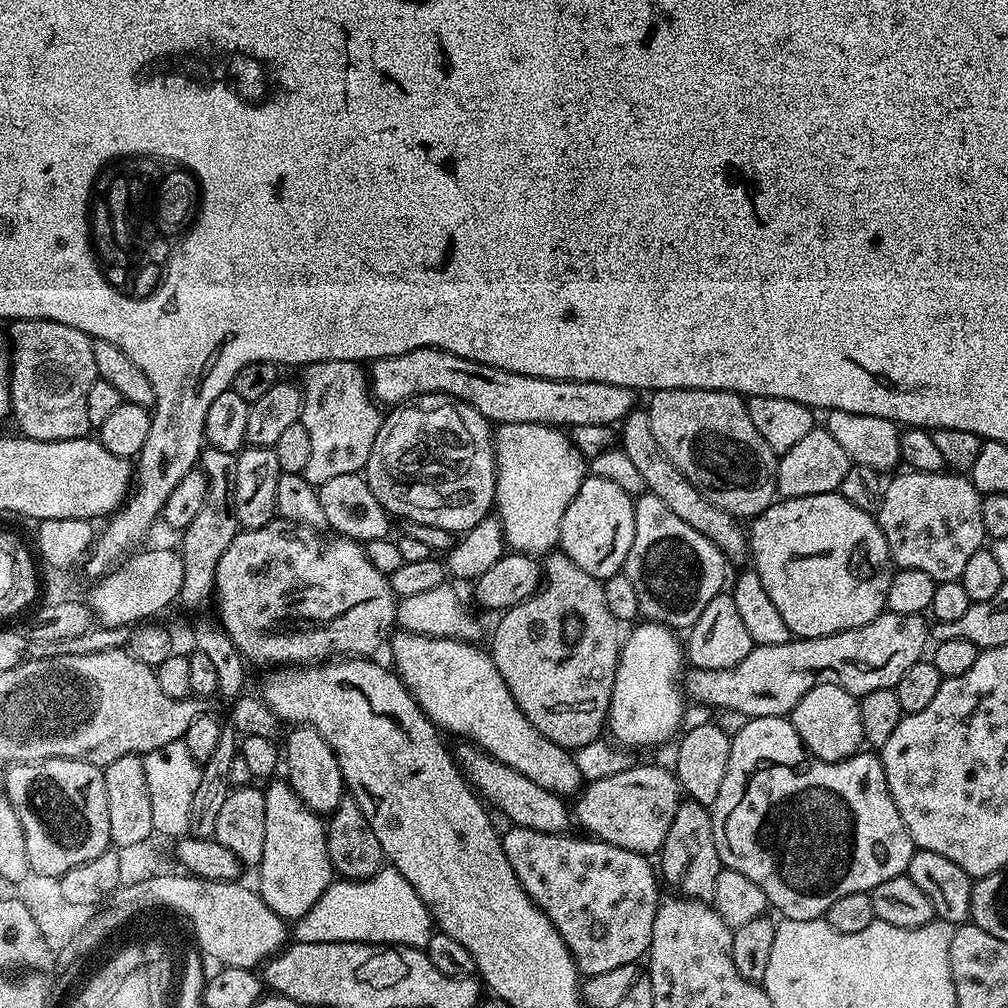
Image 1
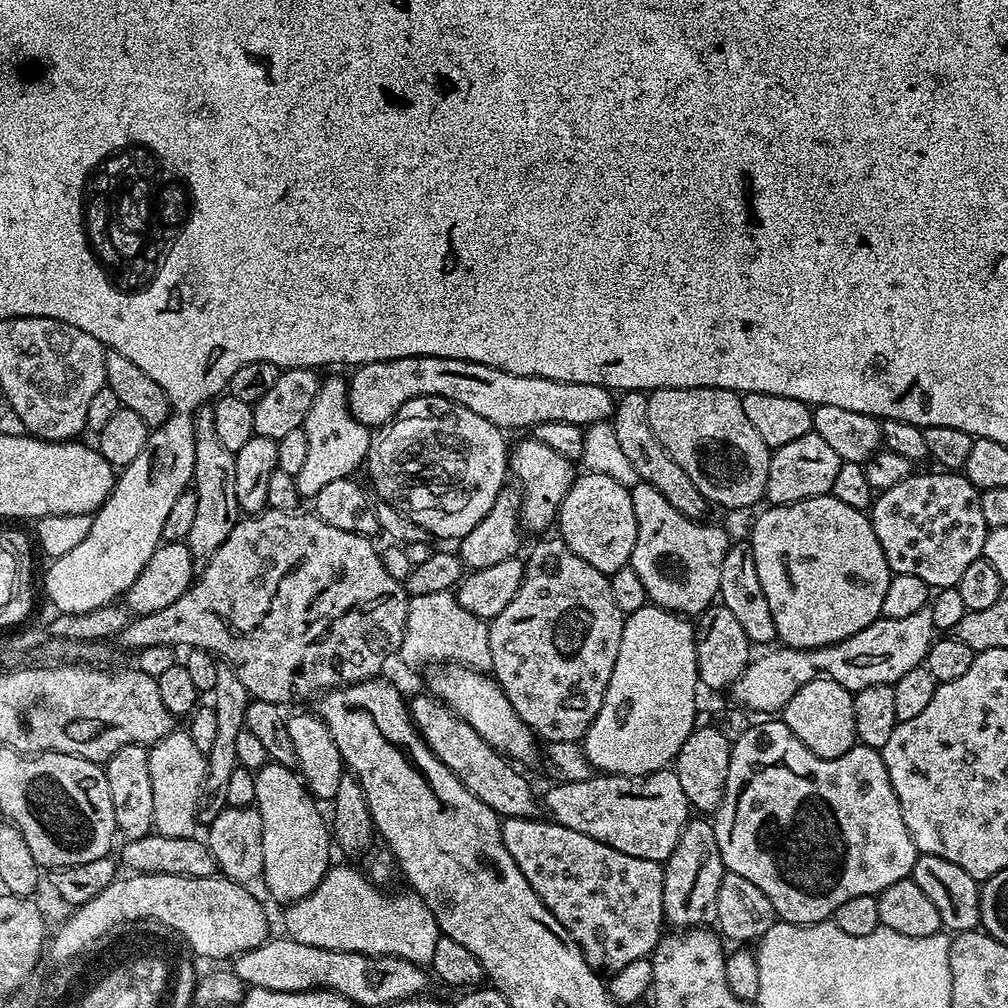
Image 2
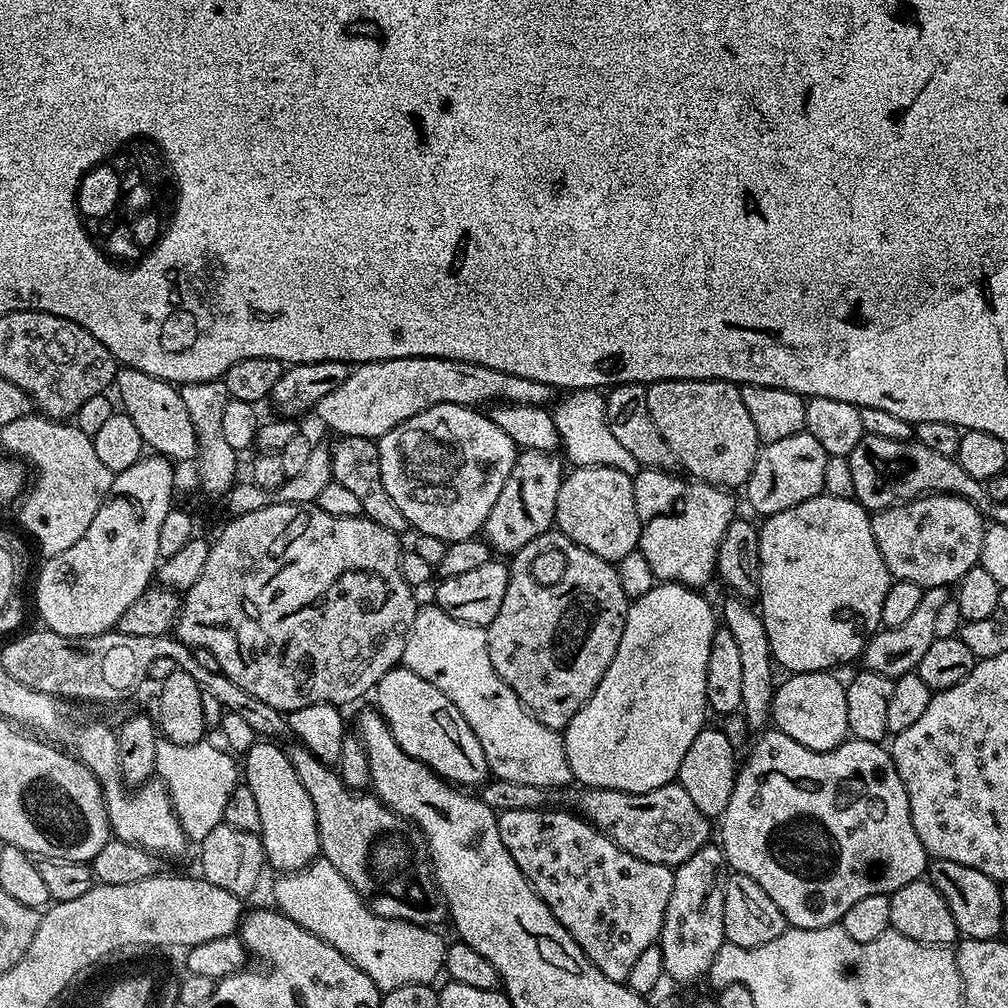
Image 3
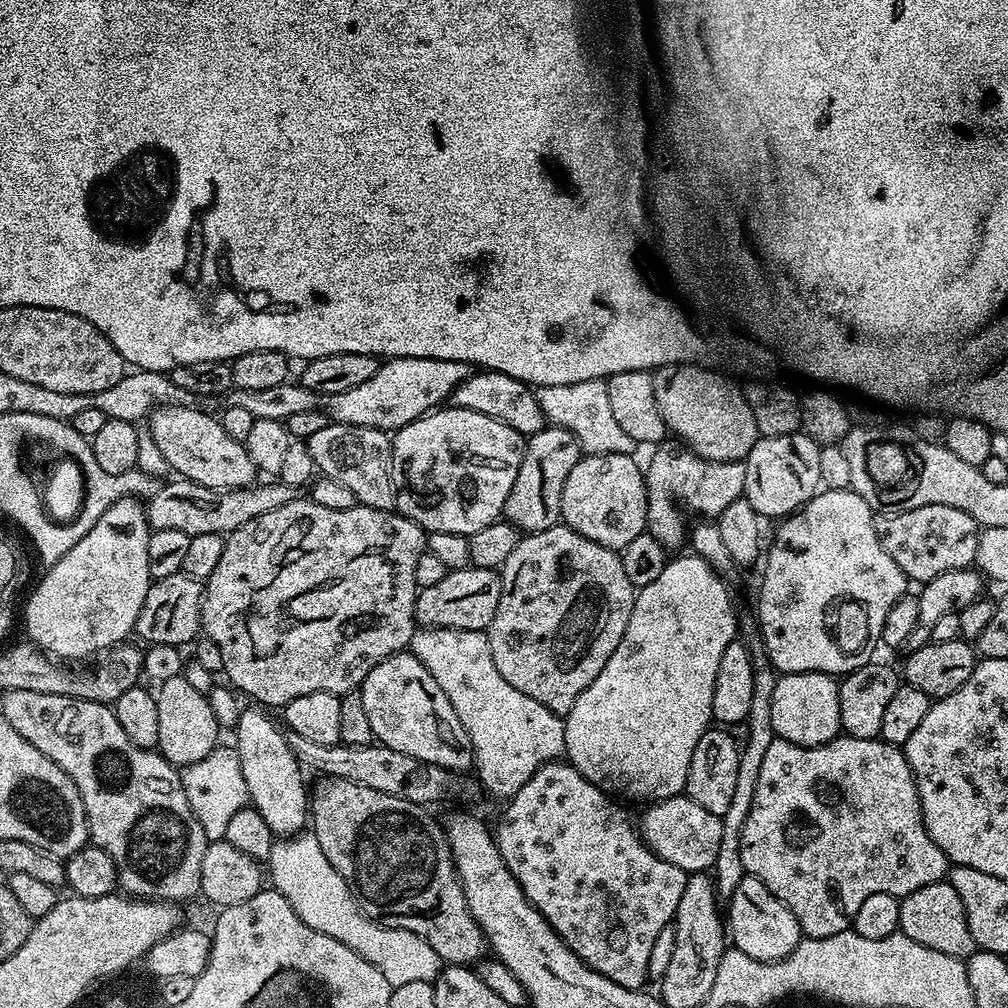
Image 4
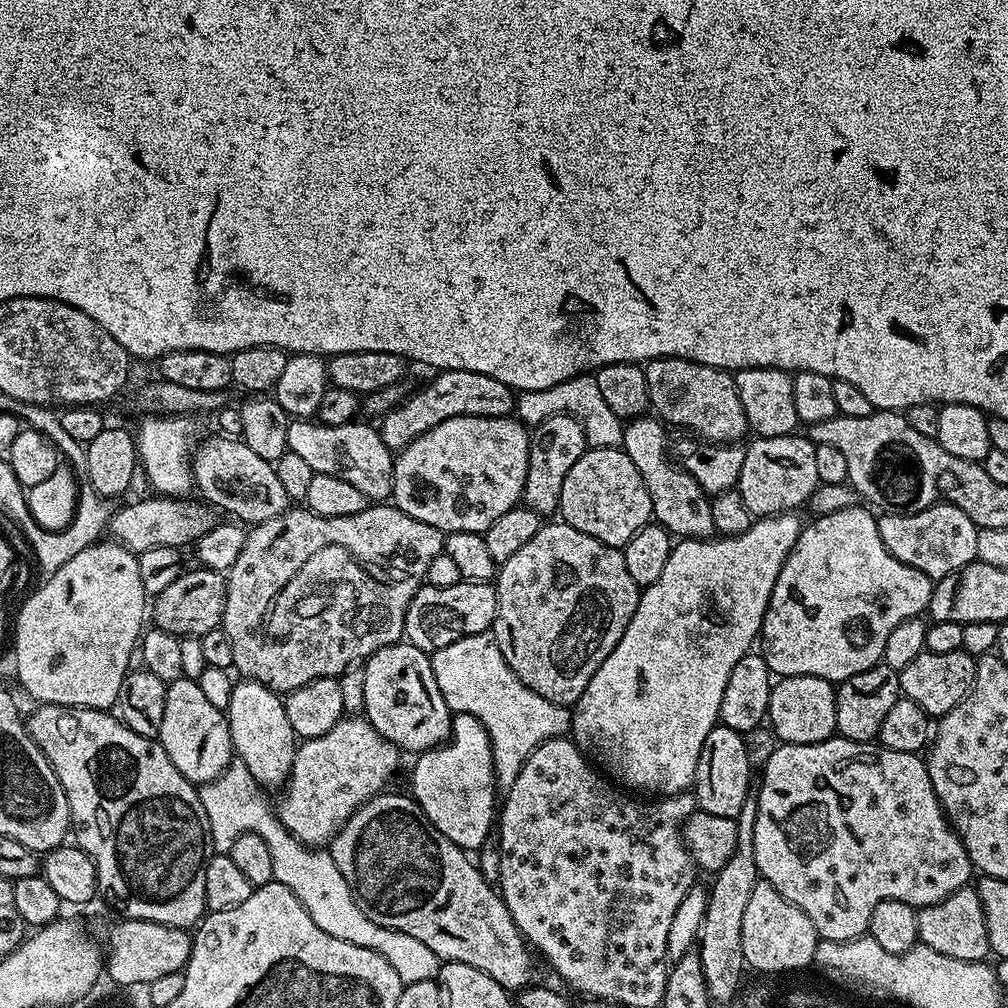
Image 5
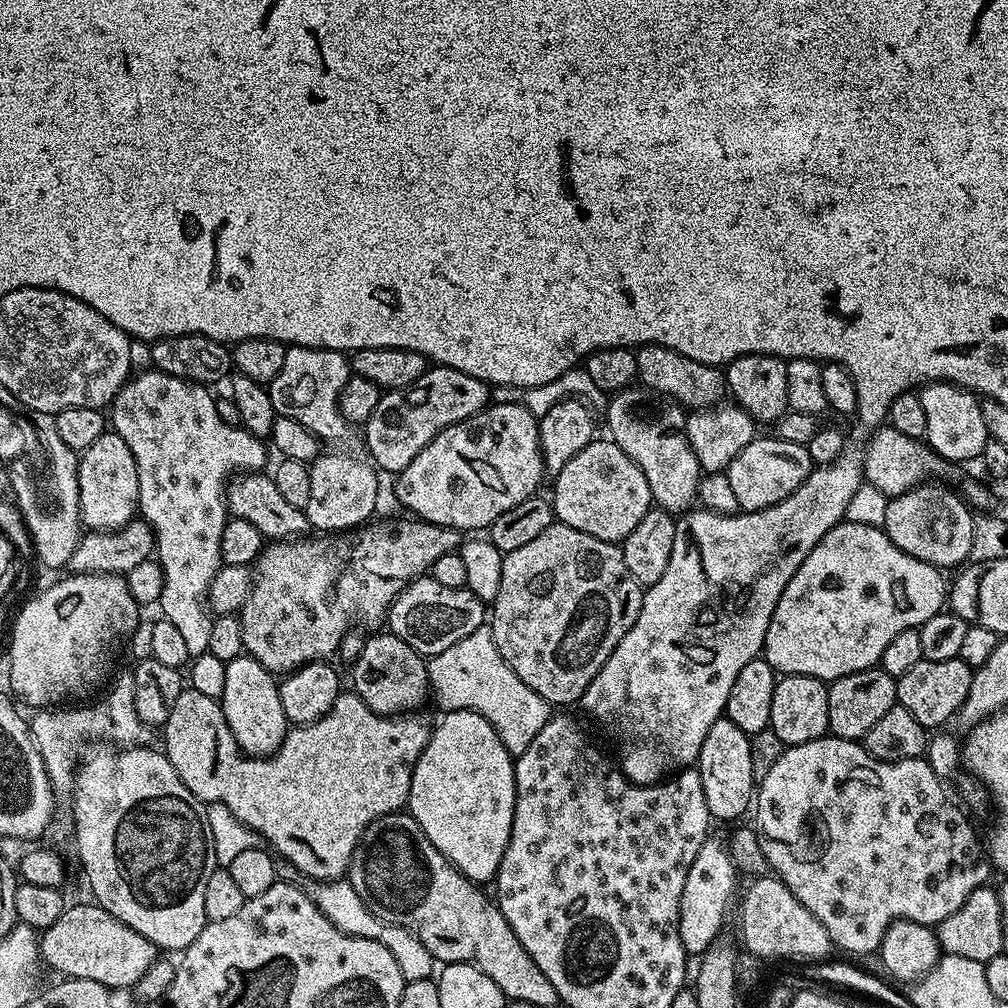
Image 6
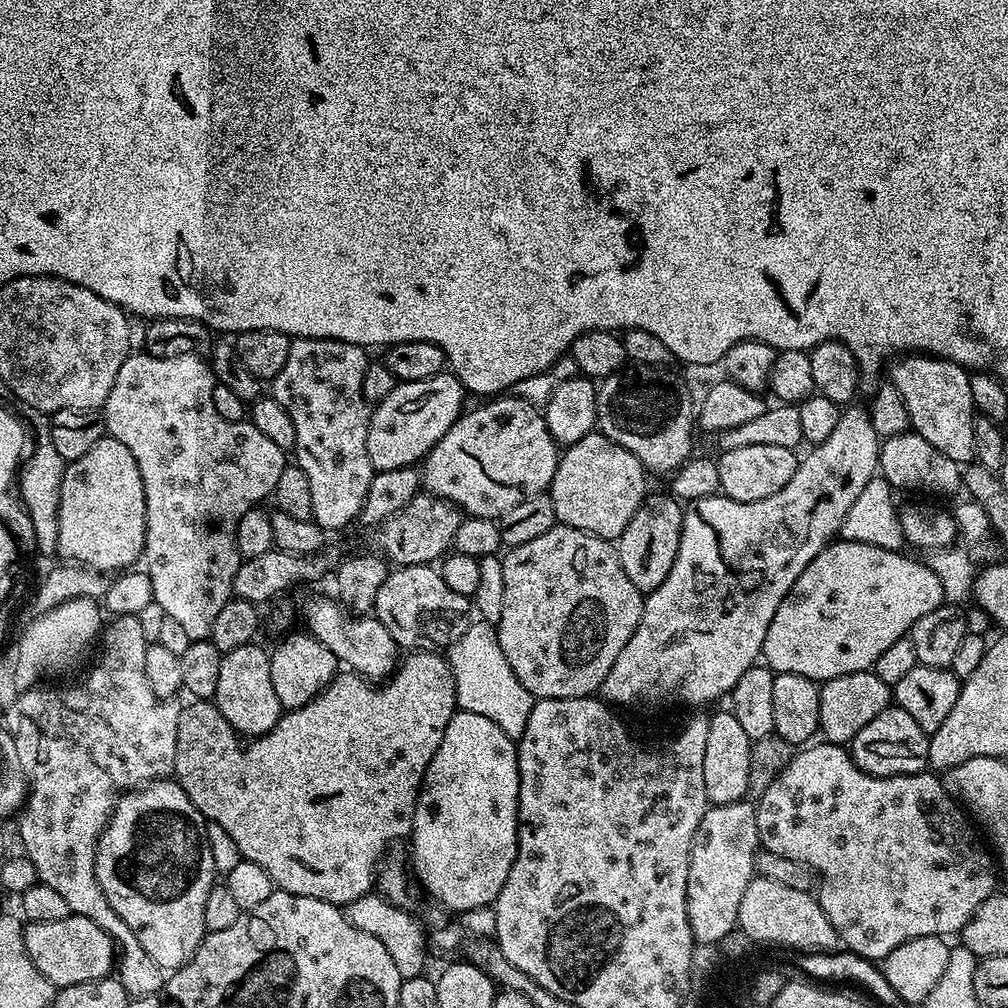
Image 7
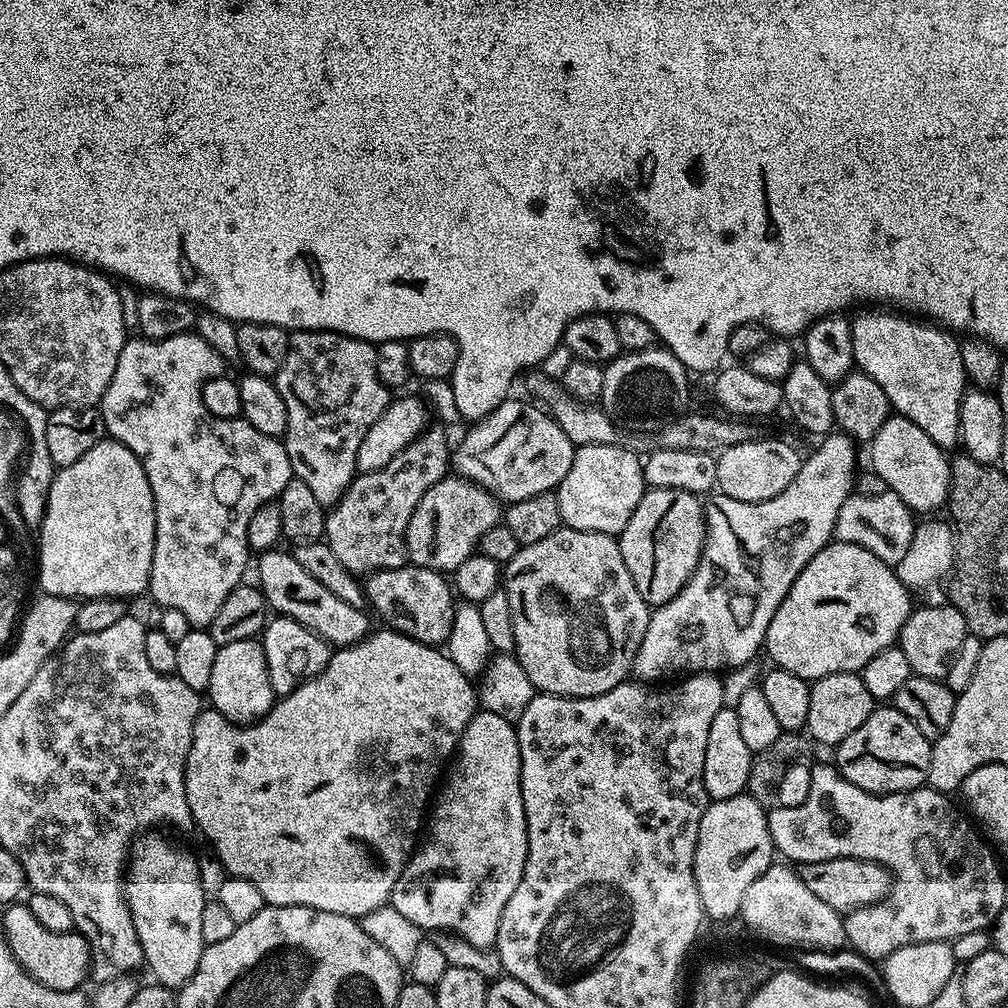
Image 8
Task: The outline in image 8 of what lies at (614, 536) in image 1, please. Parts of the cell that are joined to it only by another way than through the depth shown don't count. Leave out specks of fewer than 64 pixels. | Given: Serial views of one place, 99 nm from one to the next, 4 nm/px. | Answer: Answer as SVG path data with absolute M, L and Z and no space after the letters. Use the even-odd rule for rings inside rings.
M623 443L581 444L570 462L570 471L555 489L560 519L567 527L616 536L630 522L630 514L644 496L644 466L641 457Z

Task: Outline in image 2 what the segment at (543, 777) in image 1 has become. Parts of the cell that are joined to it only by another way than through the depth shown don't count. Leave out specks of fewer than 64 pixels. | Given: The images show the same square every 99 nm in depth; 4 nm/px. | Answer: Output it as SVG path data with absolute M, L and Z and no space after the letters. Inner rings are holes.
M436 666L429 672L432 673L428 676L427 691L436 699L443 700L450 711L458 714L458 718L474 726L474 730L478 730L491 748L520 766L534 763L539 756L541 759L542 748L539 748L541 745L536 733L524 724L524 719L516 713L514 706L510 706L506 694L491 675L463 666Z

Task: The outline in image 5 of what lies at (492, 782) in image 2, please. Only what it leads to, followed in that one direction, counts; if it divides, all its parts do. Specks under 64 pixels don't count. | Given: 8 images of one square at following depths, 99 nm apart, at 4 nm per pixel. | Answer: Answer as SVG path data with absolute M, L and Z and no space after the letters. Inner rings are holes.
M401 642L382 646L382 650L369 656L362 665L365 670L362 712L383 740L411 754L436 748L448 740L454 713L446 706L442 690L438 690L438 678L434 678L429 653L413 644Z

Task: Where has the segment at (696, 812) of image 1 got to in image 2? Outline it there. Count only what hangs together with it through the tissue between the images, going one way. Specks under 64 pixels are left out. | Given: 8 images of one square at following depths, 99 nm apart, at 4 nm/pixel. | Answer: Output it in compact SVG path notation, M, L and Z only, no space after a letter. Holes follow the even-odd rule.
M692 818L678 838L678 846L670 854L670 858L663 861L664 885L662 886L662 906L664 919L673 929L702 928L715 925L718 910L718 886L722 886L722 878L726 871L722 862L722 854L718 850L718 838L713 821L708 818Z

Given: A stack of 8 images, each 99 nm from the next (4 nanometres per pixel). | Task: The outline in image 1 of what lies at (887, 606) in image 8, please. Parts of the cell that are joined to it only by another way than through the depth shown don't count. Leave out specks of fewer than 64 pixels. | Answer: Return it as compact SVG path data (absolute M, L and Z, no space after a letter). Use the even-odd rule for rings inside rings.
M839 491L826 494L814 494L813 496L794 496L791 498L777 499L762 515L751 521L750 528L750 560L753 560L754 570L770 598L774 602L774 610L782 614L782 622L790 626L793 637L809 640L810 638L824 638L825 636L838 636L851 628L862 626L870 622L874 617L885 611L888 602L888 584L892 581L892 556L888 553L888 543L880 529L879 519L873 513L866 510L858 510L854 502L846 502L846 498L840 496Z

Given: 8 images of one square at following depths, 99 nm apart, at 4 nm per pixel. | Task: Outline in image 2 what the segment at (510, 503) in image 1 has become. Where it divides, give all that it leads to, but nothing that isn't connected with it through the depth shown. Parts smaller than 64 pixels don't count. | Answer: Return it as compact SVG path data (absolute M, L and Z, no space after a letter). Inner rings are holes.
M535 438L520 440L510 452L510 472L518 485L520 493L520 523L525 529L540 532L543 528L553 527L557 519L560 503L566 498L574 479L573 461L567 460L558 450L550 450Z

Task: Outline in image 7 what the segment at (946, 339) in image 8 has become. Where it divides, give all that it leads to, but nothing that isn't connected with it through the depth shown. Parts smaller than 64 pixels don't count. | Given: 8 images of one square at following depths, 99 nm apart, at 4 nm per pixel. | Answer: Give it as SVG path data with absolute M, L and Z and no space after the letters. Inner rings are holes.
M927 354L901 355L892 366L890 383L896 387L898 394L902 394L902 402L906 402L911 431L926 438L926 442L930 442L936 452L946 454L946 458L950 458L954 463L967 465L974 457L974 422L978 415L974 398L970 398L969 373L960 364Z

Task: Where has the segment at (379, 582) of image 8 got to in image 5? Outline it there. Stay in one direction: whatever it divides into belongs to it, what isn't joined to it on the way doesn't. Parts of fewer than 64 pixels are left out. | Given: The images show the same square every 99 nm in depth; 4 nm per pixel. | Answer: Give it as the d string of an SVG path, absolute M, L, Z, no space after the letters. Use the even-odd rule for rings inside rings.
M461 580L460 583L445 588L425 583L414 594L406 610L403 639L431 654L442 646L450 646L450 642L459 636L488 632L495 617L496 590L491 583Z

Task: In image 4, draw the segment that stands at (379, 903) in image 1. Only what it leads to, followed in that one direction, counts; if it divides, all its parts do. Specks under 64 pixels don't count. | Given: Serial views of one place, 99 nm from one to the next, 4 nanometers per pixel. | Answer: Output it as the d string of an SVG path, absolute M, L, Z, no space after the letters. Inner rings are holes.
M305 830L294 836L277 839L272 845L271 864L272 880L276 883L273 884L275 891L282 893L290 902L290 906L294 906L294 914L298 914L298 918L302 918L302 922L306 922L306 926L310 926L310 930L318 930L318 934L326 934L326 938L334 938L338 942L350 946L350 950L354 950L362 958L366 958L366 962L378 966L378 970L382 970L386 982L390 982L392 989L406 986L406 982L432 984L440 975L442 961L434 950L434 946L430 946L430 942L426 942L421 936L410 930L387 928L385 924L377 924L364 913L364 909L356 900L355 892L344 881L342 874L338 874L338 870L334 870L334 866L330 866L330 858L326 858L326 854L322 854L322 846L318 846L318 838L312 835L311 831Z

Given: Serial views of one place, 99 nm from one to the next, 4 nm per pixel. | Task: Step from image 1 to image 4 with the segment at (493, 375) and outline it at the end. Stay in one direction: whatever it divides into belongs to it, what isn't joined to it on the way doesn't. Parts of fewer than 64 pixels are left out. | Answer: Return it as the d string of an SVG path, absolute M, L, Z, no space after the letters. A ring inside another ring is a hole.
M397 356L385 359L380 369L370 374L366 382L354 386L354 390L342 390L342 394L327 397L323 404L322 397L316 392L309 392L307 388L301 388L296 382L270 386L267 390L232 388L227 393L226 404L242 406L242 410L248 411L255 420L274 419L281 422L292 414L318 411L323 408L331 423L366 426L394 434L399 428L414 422L419 416L427 416L429 412L441 407L451 397L453 390L462 382L466 382L473 371L473 365L466 362Z

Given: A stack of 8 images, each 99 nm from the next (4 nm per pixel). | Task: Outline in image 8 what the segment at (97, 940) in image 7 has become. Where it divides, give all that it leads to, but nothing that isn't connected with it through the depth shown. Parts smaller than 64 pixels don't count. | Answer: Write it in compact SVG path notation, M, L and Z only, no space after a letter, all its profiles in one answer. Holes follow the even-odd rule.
M13 902L3 912L2 935L6 938L14 958L38 983L59 992L75 992L84 979L89 979L92 949L89 948L86 937L75 930L62 934L46 930L46 926L42 926L34 918L34 914L30 914L27 903L24 902Z

